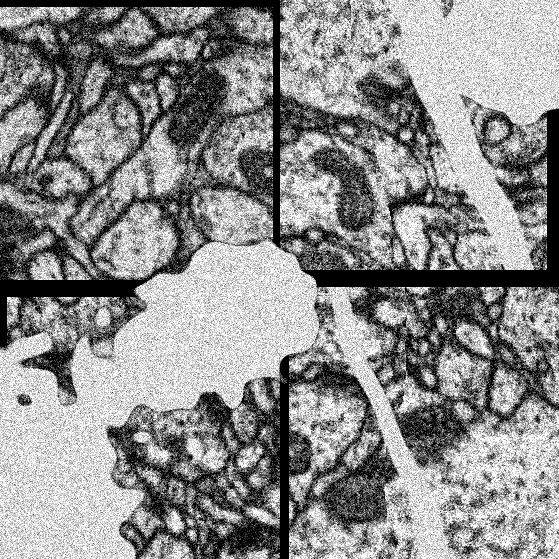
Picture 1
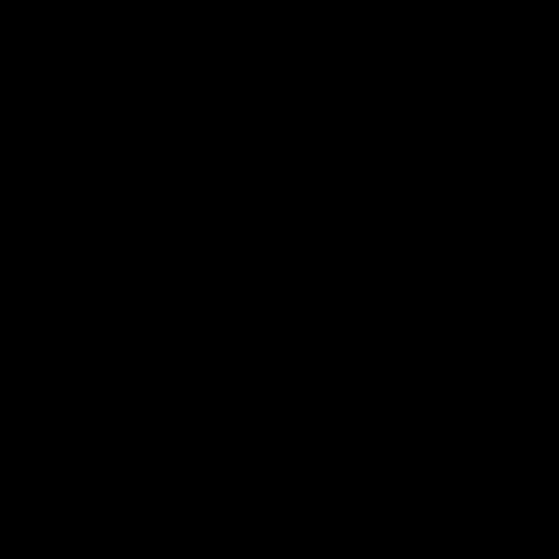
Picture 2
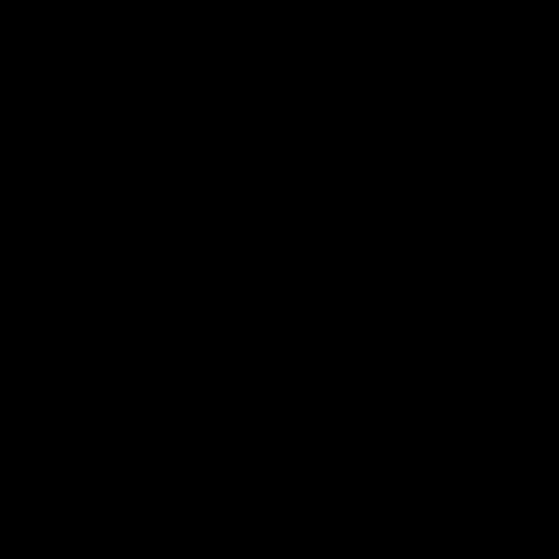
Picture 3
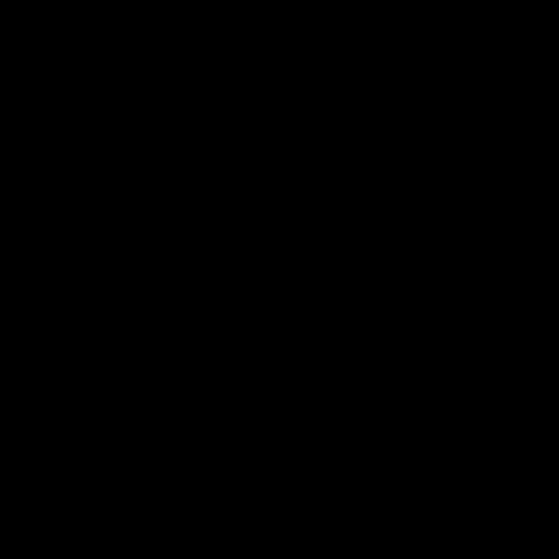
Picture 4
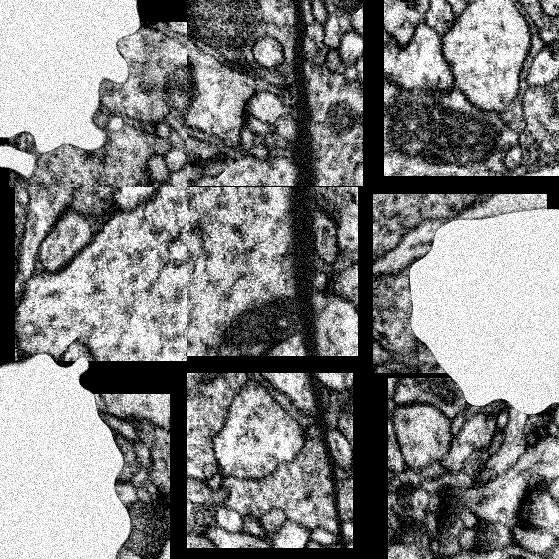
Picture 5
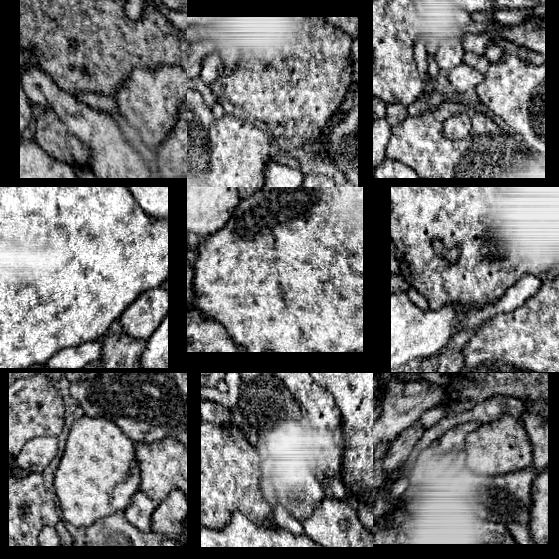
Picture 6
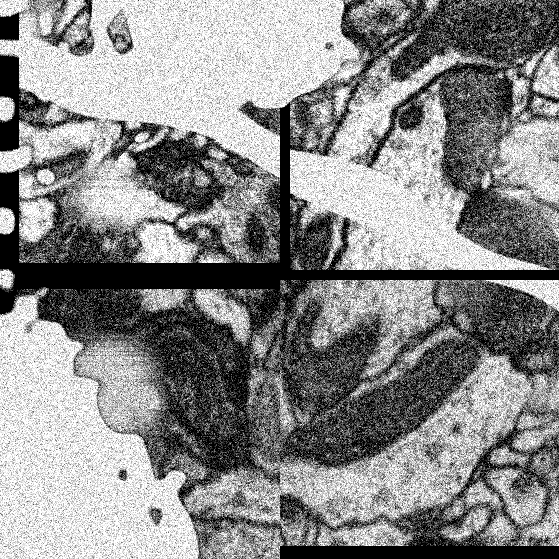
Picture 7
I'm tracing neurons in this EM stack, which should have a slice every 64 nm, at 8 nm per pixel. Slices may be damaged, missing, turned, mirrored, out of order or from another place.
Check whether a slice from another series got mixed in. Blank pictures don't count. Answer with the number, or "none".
7

